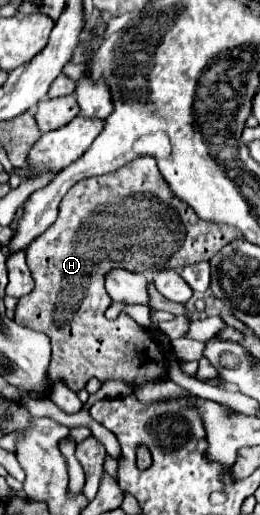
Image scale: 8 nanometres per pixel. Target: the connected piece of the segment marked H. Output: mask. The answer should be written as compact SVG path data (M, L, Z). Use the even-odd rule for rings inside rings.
M143 156L143 158L137 158L129 164L125 164L123 168L111 172L111 174L103 174L103 176L91 176L91 178L83 178L79 180L61 200L61 206L59 206L59 218L51 224L51 228L47 228L47 232L43 232L43 236L37 236L29 248L27 248L27 266L33 274L33 280L35 280L35 288L17 300L17 324L23 324L23 326L29 326L31 330L37 330L37 332L43 332L51 338L51 346L53 346L53 356L51 356L51 364L49 364L49 372L47 372L47 388L53 388L55 382L65 382L69 390L73 392L79 392L89 378L99 378L101 382L105 380L123 380L125 384L129 386L143 386L147 382L157 382L161 378L167 378L167 360L159 348L159 344L153 340L153 334L151 330L139 326L131 316L127 316L125 312L121 312L115 320L109 320L105 318L105 310L109 308L111 304L111 298L107 296L105 292L105 286L103 286L103 276L111 270L111 268L149 268L149 270L161 270L161 268L183 268L183 266L189 266L189 264L197 264L197 262L203 262L203 260L211 260L225 244L233 242L241 238L239 230L235 230L233 226L227 226L227 224L217 224L217 222L207 222L207 220L201 220L187 204L183 204L175 194L171 194L167 182L163 180L163 176L159 174L157 170L157 164L151 156Z

